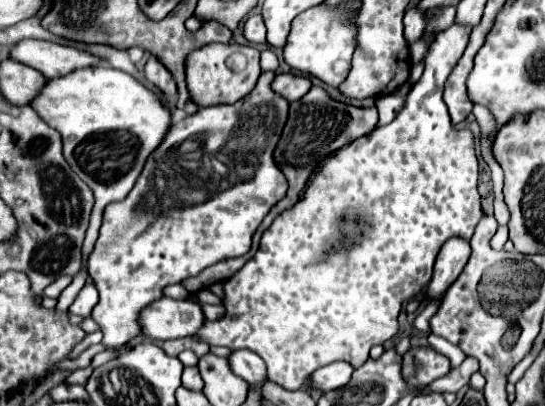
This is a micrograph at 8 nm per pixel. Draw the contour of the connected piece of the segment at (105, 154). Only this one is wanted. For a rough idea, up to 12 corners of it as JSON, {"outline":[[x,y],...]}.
{"outline":[[110,64],[49,79],[31,107],[95,193],[86,283],[105,205],[131,191],[169,133],[157,93]]}

